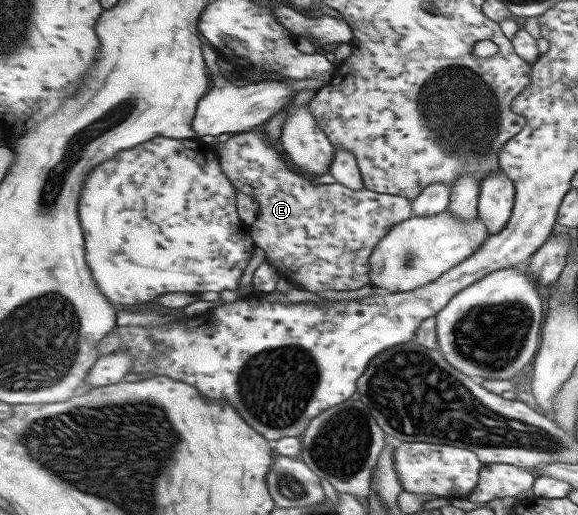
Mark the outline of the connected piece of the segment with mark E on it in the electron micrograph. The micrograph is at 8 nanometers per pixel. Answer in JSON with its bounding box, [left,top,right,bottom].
[218,127,413,291]

